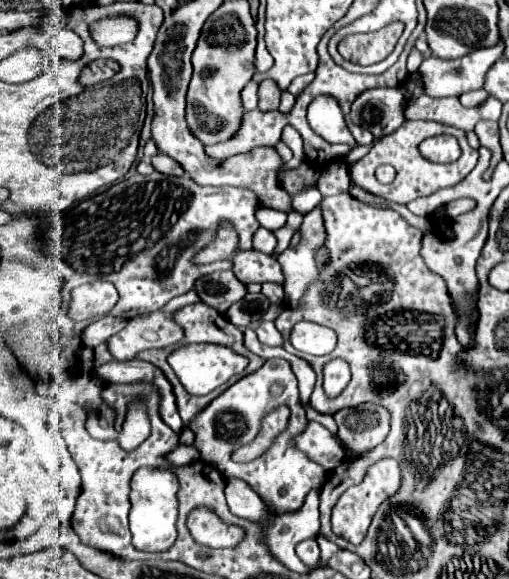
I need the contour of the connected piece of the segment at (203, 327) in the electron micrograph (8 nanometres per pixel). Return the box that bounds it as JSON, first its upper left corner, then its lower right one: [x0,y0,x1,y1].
[174,303,264,375]

